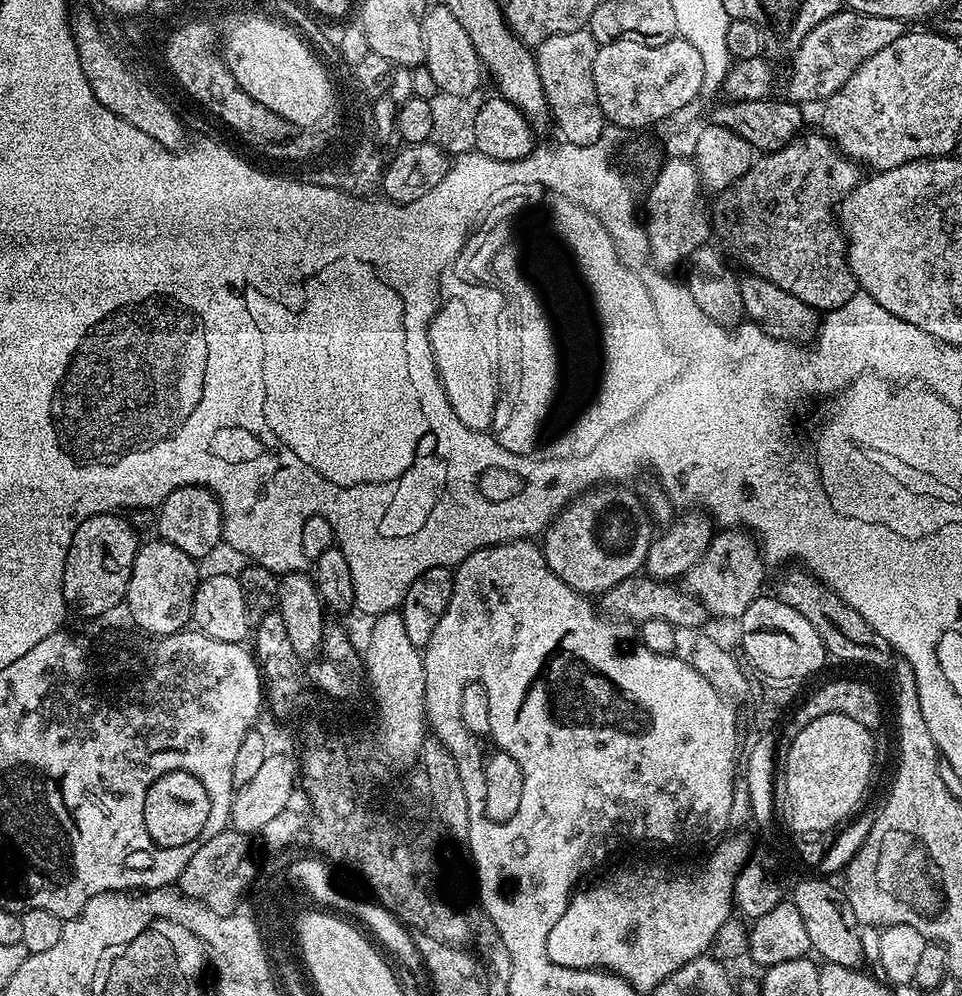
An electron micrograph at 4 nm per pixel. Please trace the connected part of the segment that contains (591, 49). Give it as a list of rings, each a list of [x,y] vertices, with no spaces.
[[[559,32],[546,42],[535,45],[537,72],[545,91],[550,120],[560,131],[559,139],[565,144],[590,146],[605,135],[606,121],[594,90],[594,58],[597,50],[596,39],[591,32]]]

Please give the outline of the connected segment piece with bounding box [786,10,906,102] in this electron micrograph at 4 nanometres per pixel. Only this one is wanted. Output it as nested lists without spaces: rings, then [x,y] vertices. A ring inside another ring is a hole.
[[[851,10],[838,11],[818,22],[791,57],[792,77],[788,80],[787,99],[793,102],[827,100],[844,85],[850,74],[854,74],[854,70],[858,70],[858,66],[862,66],[862,62],[866,62],[866,58],[878,54],[882,46],[890,46],[890,42],[902,38],[905,31],[905,21],[898,18],[878,18]]]

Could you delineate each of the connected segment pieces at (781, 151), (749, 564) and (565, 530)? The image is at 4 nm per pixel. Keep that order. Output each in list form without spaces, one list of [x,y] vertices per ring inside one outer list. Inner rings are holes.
[[[819,131],[816,132],[810,133],[809,136],[804,136],[805,134],[797,135],[792,143],[786,144],[782,148],[777,148],[775,152],[765,152],[757,155],[752,161],[750,170],[746,170],[746,174],[742,174],[742,178],[738,178],[738,182],[734,182],[729,188],[724,189],[723,192],[715,197],[716,205],[713,208],[711,205],[710,208],[710,224],[714,229],[715,239],[717,236],[718,239],[725,240],[744,259],[744,264],[750,270],[751,275],[761,276],[770,282],[774,282],[782,290],[786,290],[786,294],[794,294],[794,298],[806,302],[806,306],[816,309],[817,313],[827,314],[833,312],[838,306],[850,302],[850,298],[857,295],[858,292],[856,279],[848,265],[846,241],[838,223],[837,208],[840,201],[848,193],[856,189],[857,184],[862,179],[862,173],[859,172],[861,169],[858,167],[857,161],[848,159],[827,136],[821,134]]]
[[[720,530],[713,535],[712,544],[694,562],[686,574],[687,591],[703,605],[709,616],[721,616],[724,620],[735,621],[761,595],[764,584],[765,561],[757,541],[744,530]]]
[[[606,483],[569,501],[542,533],[542,551],[548,568],[581,594],[603,594],[643,569],[654,531],[644,504],[628,489]]]

